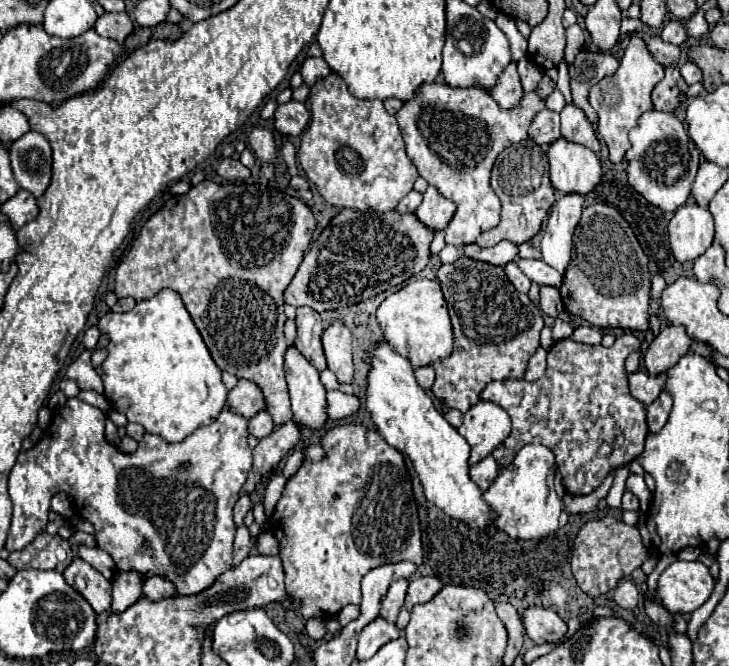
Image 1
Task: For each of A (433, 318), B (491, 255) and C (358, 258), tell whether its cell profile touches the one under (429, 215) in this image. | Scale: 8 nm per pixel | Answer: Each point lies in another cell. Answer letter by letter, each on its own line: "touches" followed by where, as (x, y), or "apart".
A: apart
B: apart
C: touches (424, 223)

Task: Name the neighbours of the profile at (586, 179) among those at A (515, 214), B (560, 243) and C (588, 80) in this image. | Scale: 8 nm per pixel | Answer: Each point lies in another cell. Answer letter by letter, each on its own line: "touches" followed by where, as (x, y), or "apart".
A: touches (548, 170)
B: touches (575, 193)
C: apart

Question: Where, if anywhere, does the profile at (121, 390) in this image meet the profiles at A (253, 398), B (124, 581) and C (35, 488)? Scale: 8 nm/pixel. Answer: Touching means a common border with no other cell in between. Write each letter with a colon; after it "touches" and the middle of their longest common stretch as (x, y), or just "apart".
A: touches (226, 399)
B: apart
C: touches (188, 435)

